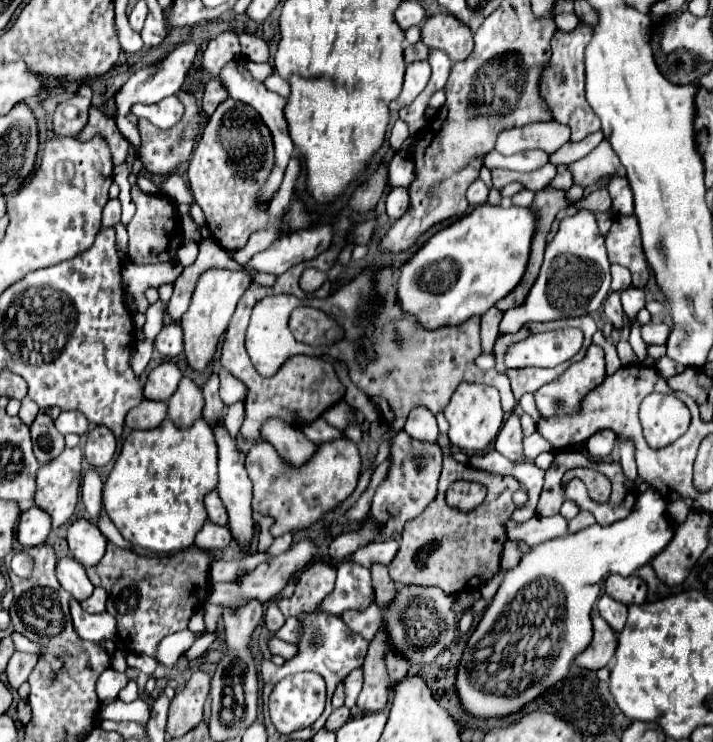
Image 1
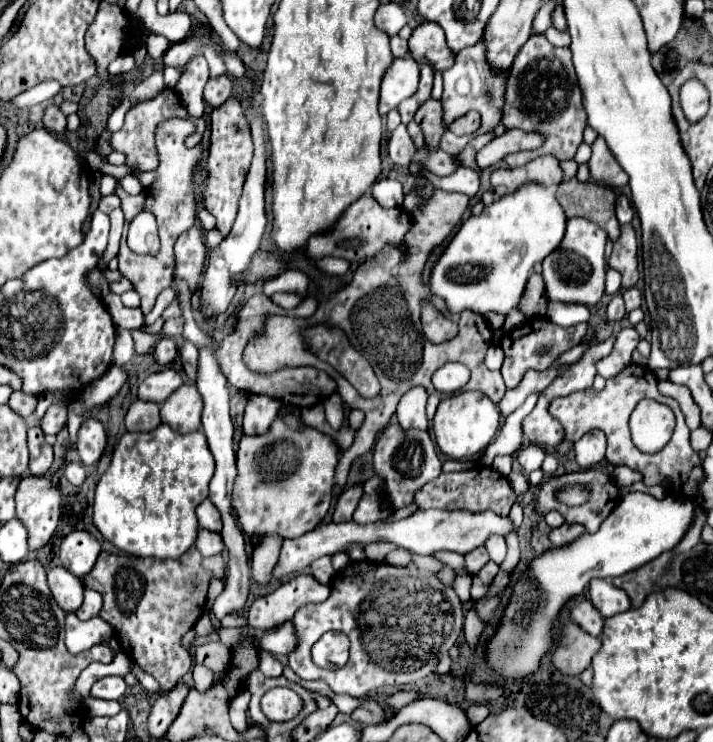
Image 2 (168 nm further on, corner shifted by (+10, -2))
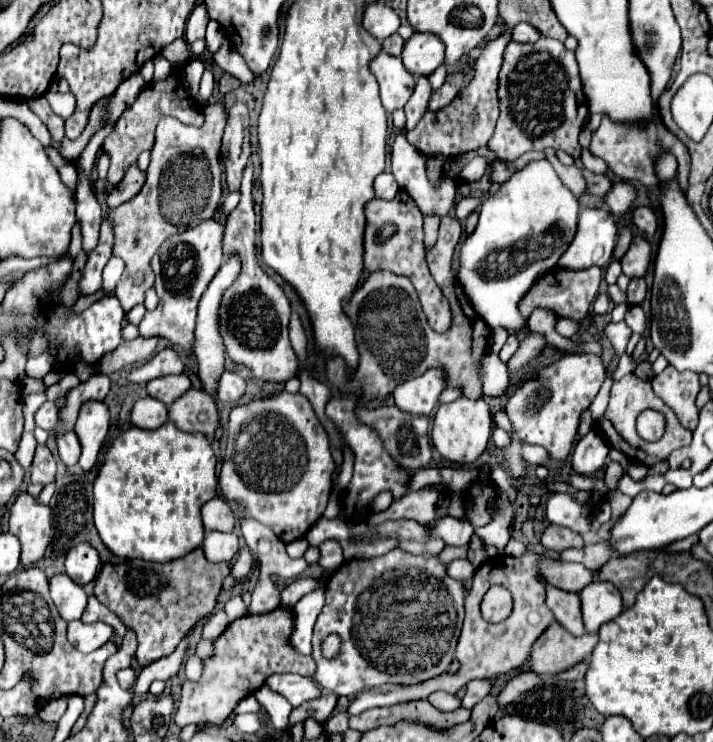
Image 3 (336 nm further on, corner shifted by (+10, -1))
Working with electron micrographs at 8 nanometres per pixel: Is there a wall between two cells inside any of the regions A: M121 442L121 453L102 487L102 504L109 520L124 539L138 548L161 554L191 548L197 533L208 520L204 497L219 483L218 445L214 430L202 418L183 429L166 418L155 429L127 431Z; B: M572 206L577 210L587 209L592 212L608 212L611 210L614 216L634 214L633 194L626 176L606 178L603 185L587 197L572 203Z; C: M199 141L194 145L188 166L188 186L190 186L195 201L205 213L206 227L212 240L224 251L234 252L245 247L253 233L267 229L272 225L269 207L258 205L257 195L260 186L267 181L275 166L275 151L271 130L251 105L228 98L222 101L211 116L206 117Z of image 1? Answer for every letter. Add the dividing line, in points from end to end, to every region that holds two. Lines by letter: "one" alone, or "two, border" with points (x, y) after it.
A: one
B: two, border (604, 183), (611, 199), (611, 210)
C: one

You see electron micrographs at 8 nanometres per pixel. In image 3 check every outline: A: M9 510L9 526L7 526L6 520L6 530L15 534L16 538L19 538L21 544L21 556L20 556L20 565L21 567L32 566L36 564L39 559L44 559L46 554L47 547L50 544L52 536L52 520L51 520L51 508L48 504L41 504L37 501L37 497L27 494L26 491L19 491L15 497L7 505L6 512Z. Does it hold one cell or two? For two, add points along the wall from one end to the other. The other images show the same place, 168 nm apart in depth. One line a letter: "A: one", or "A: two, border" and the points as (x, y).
A: one

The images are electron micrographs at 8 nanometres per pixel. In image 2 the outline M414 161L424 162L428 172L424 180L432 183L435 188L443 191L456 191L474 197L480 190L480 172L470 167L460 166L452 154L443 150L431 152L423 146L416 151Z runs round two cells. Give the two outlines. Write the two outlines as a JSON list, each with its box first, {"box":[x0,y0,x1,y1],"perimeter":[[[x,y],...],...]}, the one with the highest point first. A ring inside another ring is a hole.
[{"box":[414,146,459,177],"perimeter":[[[426,146],[416,151],[414,161],[424,162],[428,172],[435,173],[435,175],[441,177],[453,174],[456,167],[459,166],[452,154],[448,154],[448,152],[443,150],[431,152]]]},{"box":[424,166,480,197],"perimeter":[[[458,166],[453,174],[447,176],[435,175],[435,173],[426,172],[424,180],[432,183],[435,188],[443,189],[443,191],[456,191],[474,197],[480,190],[480,172],[470,167]]]}]

